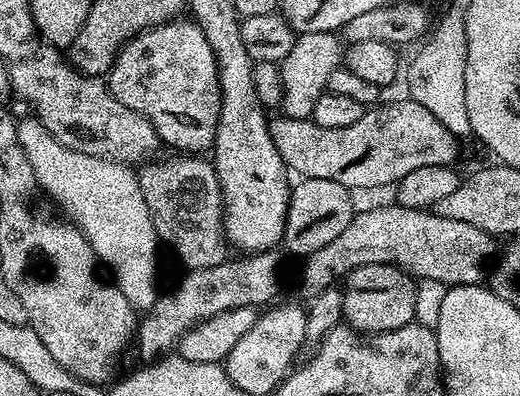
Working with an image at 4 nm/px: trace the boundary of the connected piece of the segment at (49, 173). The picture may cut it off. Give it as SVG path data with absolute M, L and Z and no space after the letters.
M27 115L24 121L18 122L17 143L21 143L21 151L25 151L29 167L33 167L36 186L42 192L44 189L63 208L62 216L80 229L85 239L89 239L100 262L111 268L110 276L121 295L129 299L136 311L151 309L161 292L161 242L153 227L149 207L145 207L145 195L141 195L136 170L57 143L57 139L49 135L47 128L34 115Z

